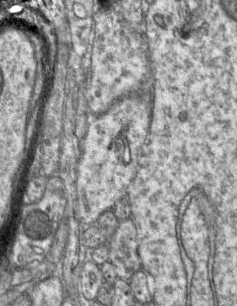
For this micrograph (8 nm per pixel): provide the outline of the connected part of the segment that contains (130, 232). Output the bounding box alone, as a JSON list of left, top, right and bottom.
[108,218,142,280]

